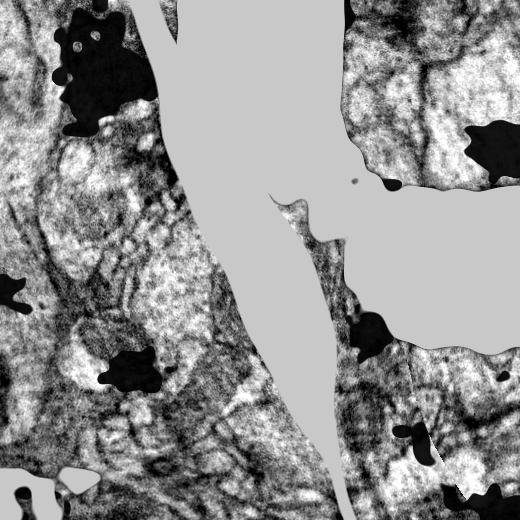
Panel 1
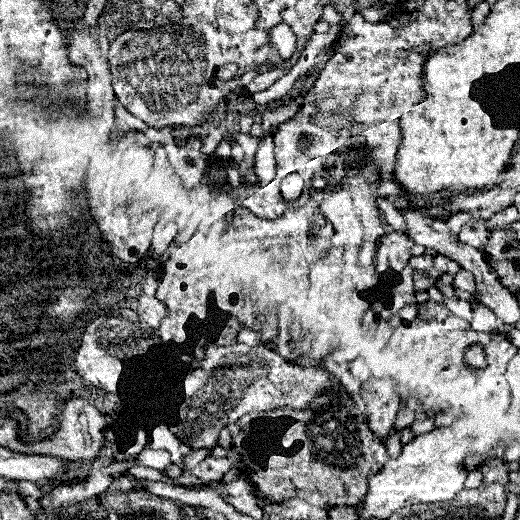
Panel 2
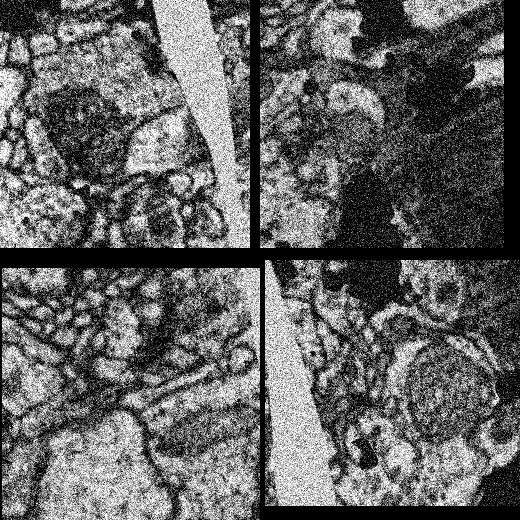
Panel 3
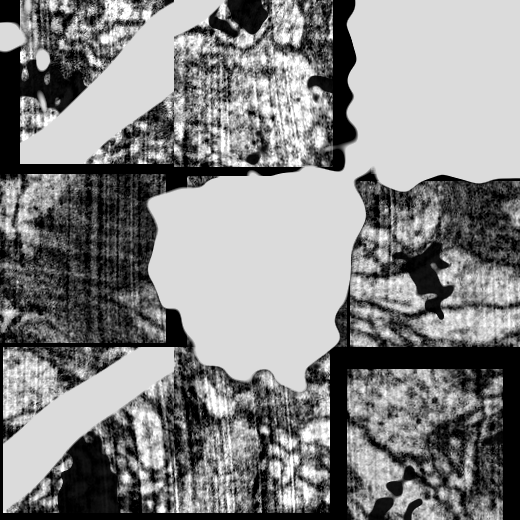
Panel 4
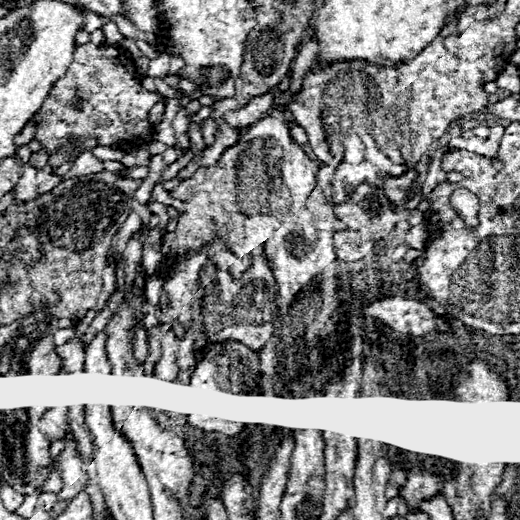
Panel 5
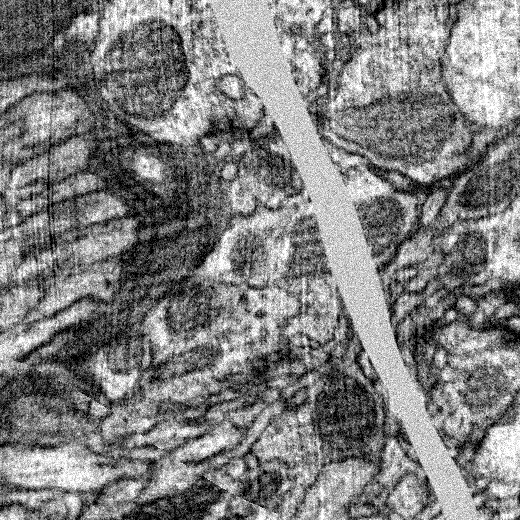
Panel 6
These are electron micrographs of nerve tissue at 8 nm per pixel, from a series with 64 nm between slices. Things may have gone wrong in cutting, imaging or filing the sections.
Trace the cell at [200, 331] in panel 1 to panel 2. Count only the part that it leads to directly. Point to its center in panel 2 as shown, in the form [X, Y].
[200, 283]

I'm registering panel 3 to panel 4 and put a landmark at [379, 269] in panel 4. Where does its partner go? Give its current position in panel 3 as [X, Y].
[305, 70]

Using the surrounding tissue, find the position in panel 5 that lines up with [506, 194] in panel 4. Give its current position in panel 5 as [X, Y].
[257, 492]

